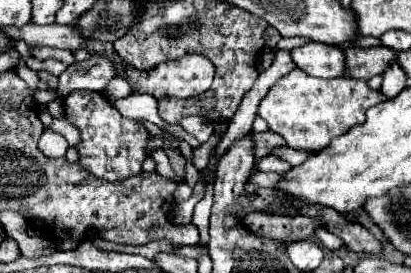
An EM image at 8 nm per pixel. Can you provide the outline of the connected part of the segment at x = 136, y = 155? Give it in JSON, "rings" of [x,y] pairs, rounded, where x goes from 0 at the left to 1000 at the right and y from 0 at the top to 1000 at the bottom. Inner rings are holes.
{"rings":[[[175,333],[151,363],[156,429],[190,465],[195,524],[185,531],[195,612],[243,656],[311,656],[345,634],[345,597],[360,575],[360,480],[341,443],[321,443],[238,333]]]}

